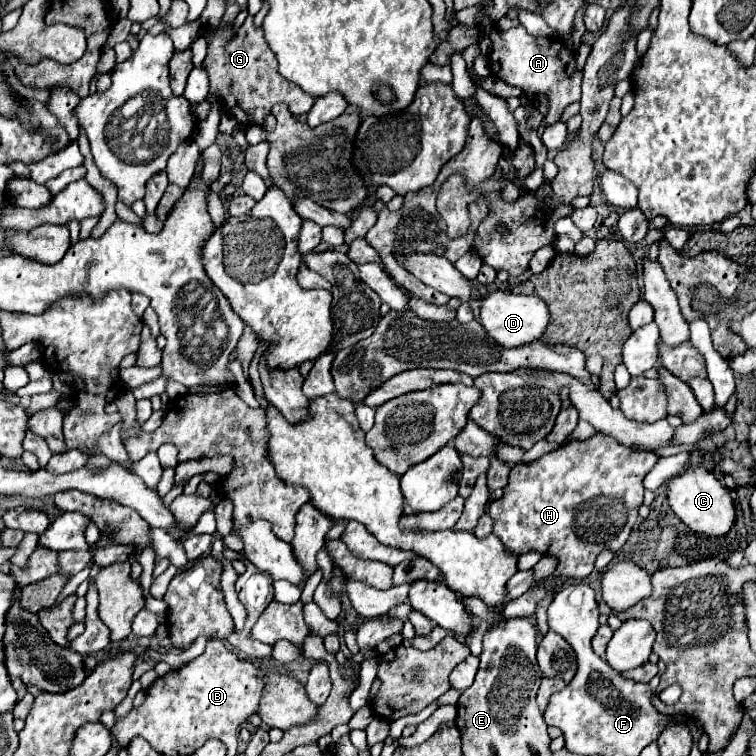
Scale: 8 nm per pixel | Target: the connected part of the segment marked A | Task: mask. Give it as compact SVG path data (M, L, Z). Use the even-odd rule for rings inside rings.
M523 26L505 30L505 32L499 32L493 28L489 34L489 40L491 40L489 64L491 64L492 75L511 86L523 88L525 94L533 94L533 96L547 94L549 98L549 112L545 118L547 124L557 122L569 104L579 102L581 72L577 70L575 54L561 40L535 38L527 34Z

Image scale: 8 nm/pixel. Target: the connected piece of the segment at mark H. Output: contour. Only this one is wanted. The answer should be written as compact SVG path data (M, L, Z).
M595 434L583 442L567 442L561 448L541 456L531 464L515 464L509 474L509 484L501 500L491 502L489 516L493 518L493 534L503 546L515 554L539 552L555 556L559 566L553 576L585 578L593 572L593 562L599 552L617 552L629 538L637 510L643 502L643 478L657 464L655 452L633 452L605 434Z

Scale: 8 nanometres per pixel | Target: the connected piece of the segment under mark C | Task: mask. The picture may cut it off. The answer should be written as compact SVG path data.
M703 468L685 470L667 482L667 504L675 512L675 516L685 522L693 532L709 534L709 536L725 536L735 522L735 506L729 490Z

